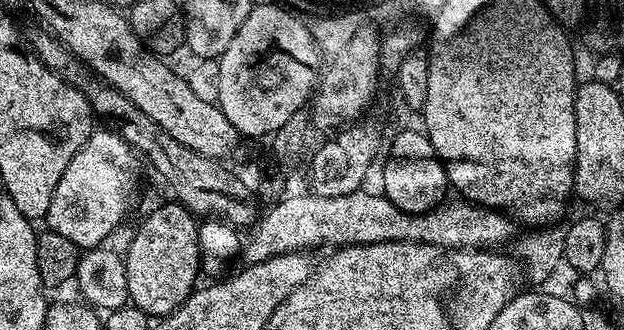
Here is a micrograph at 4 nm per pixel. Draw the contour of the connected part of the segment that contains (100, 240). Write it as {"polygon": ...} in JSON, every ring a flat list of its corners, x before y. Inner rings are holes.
{"polygon":[[100,128,93,129,92,135,86,140,86,144,82,144,82,148,78,148,78,152,70,160,70,164,66,164,66,172,62,172,62,180,58,180,58,188,54,188,54,200,50,200,50,208,48,209,48,217,46,219,47,229,59,232,61,236,66,236,66,240,70,240,74,245,79,246,81,251,84,252,96,247,103,247,105,243,108,242,106,241,107,238,119,228,120,221,127,216,128,209,131,208,132,201,135,200,136,193,140,190,141,155,132,149,132,145,124,138,123,133,117,132,112,128,104,129,108,130,100,130]]}

